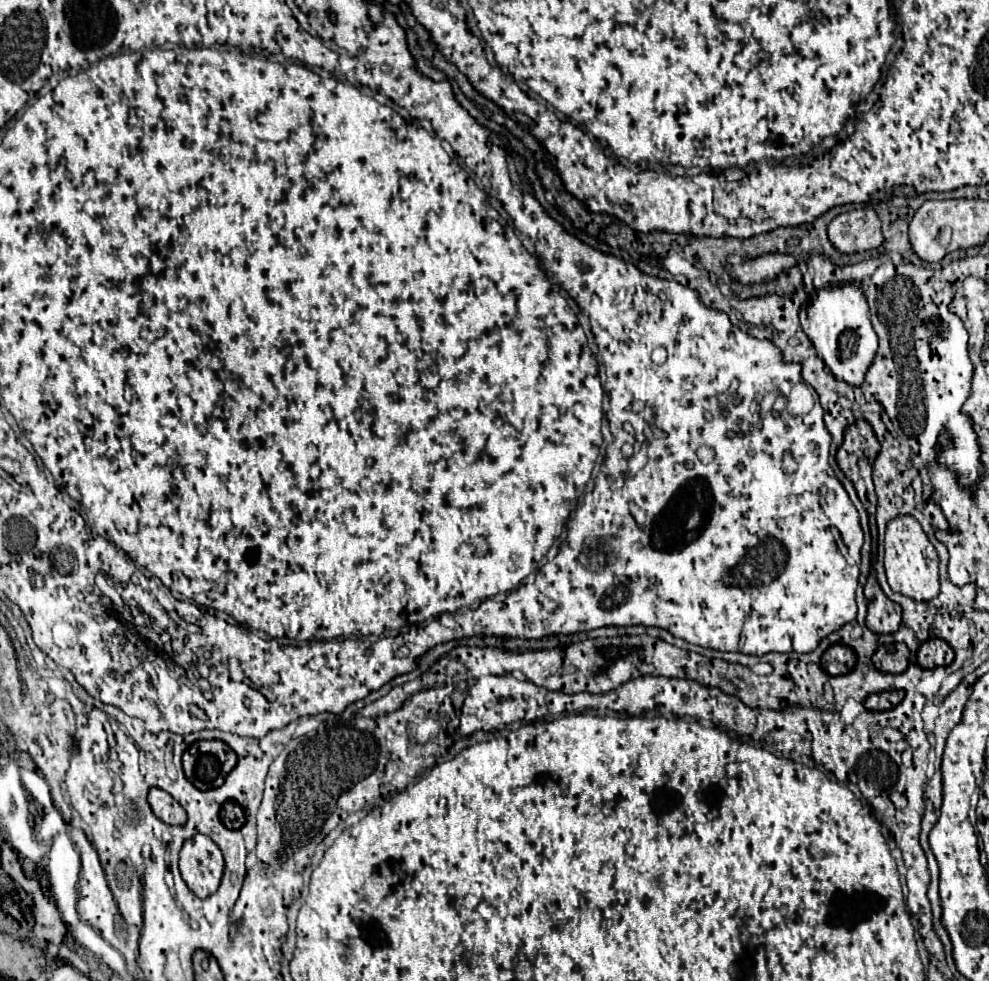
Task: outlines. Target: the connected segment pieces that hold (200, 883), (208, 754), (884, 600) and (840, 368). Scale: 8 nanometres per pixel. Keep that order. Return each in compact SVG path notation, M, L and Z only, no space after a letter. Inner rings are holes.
M197 833L183 843L179 853L179 871L187 887L201 899L213 895L223 877L225 861L221 849L207 835Z
M195 741L183 753L185 777L201 791L221 787L235 765L237 755L223 741Z
M869 577L865 585L867 597L867 627L873 633L889 635L895 633L901 625L901 607L893 603L879 587L875 577Z
M847 283L843 287L813 291L809 301L799 313L801 327L809 341L815 345L819 359L829 371L853 387L861 387L865 373L877 355L877 333L869 321L869 307L859 285Z

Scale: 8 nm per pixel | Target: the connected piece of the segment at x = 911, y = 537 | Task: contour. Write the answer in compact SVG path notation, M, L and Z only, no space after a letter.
M911 515L897 517L885 531L885 571L887 581L895 593L913 597L915 601L931 601L939 595L939 569L937 551L923 533L919 521Z

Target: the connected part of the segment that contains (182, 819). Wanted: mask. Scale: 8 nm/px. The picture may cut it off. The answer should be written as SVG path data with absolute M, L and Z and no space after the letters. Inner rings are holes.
M163 789L149 791L149 805L151 805L155 817L159 817L167 825L185 825L187 823L185 809Z

